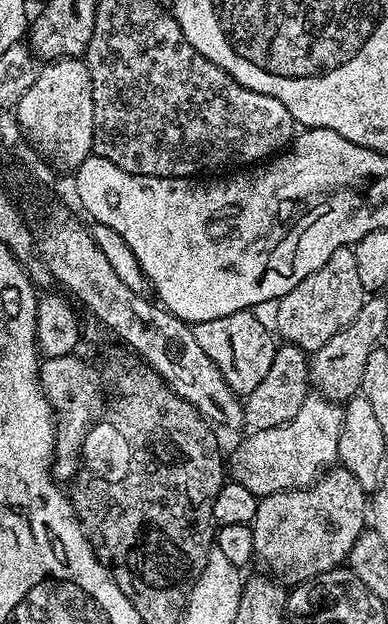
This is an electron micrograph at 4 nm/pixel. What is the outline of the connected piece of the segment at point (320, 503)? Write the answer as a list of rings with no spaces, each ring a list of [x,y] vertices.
[[[339,465],[321,474],[311,487],[263,496],[250,524],[256,559],[264,562],[263,570],[269,576],[284,585],[318,577],[318,573],[326,573],[347,560],[354,541],[366,530],[369,507],[369,496],[354,481],[354,473]]]

